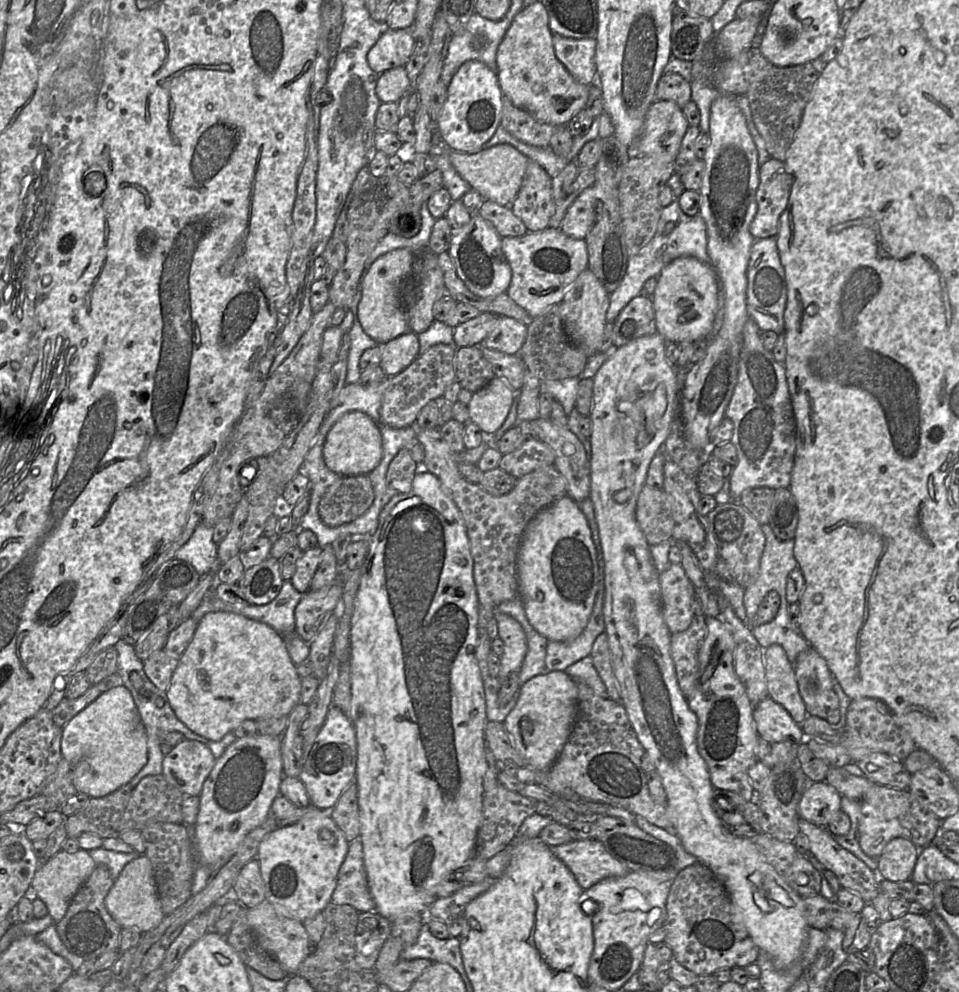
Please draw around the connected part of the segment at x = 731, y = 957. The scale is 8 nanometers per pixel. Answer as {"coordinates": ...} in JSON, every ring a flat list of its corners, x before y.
{"coordinates":[[697,862,681,870,674,879,666,902,667,918,664,923,664,942,671,948,673,957,686,969,698,976,712,975,721,968,744,968,756,962,760,949,750,937,732,904,722,881,703,863]]}

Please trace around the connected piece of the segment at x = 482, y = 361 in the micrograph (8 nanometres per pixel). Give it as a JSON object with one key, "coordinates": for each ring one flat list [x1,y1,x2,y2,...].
{"coordinates":[[481,345,456,349,455,375,461,388,472,393,484,388,495,377,490,363,483,356]]}

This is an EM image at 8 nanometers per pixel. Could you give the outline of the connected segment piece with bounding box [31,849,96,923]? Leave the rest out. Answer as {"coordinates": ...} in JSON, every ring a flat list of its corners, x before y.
{"coordinates":[[79,849,74,853,68,853,60,850,47,862,39,865,31,883,31,894,45,903,48,914,57,923,65,916,71,900,95,867,96,863,88,851]]}

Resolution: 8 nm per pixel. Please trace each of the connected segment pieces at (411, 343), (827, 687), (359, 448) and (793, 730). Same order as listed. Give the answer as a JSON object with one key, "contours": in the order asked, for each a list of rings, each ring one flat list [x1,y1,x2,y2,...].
{"contours":[[[408,331,381,345,380,366,386,377,397,375,419,355,417,334]],[[809,647,797,656,794,671,807,715,818,716,832,725,837,724,840,720,839,698,825,659]],[[352,411,340,417,326,435,323,458,326,466,340,476,368,474,382,458,380,430,372,419,360,411]],[[769,696,753,709,755,728,759,737,773,742,802,743,806,736,789,712]]]}

